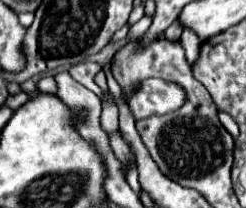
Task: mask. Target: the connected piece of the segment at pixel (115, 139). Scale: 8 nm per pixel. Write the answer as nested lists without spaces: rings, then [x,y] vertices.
[[[117,130],[117,132],[107,132],[107,136],[109,136],[109,144],[111,144],[111,150],[113,150],[115,158],[121,162],[123,176],[127,176],[127,172],[131,170],[131,166],[137,164],[137,156],[135,156],[131,144],[123,138],[121,130]]]

